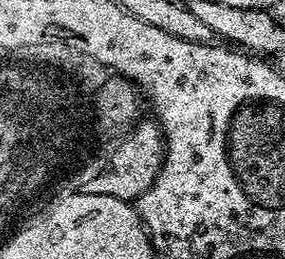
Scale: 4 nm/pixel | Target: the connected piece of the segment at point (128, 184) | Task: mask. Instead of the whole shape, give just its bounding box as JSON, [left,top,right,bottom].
[78,119,163,202]

